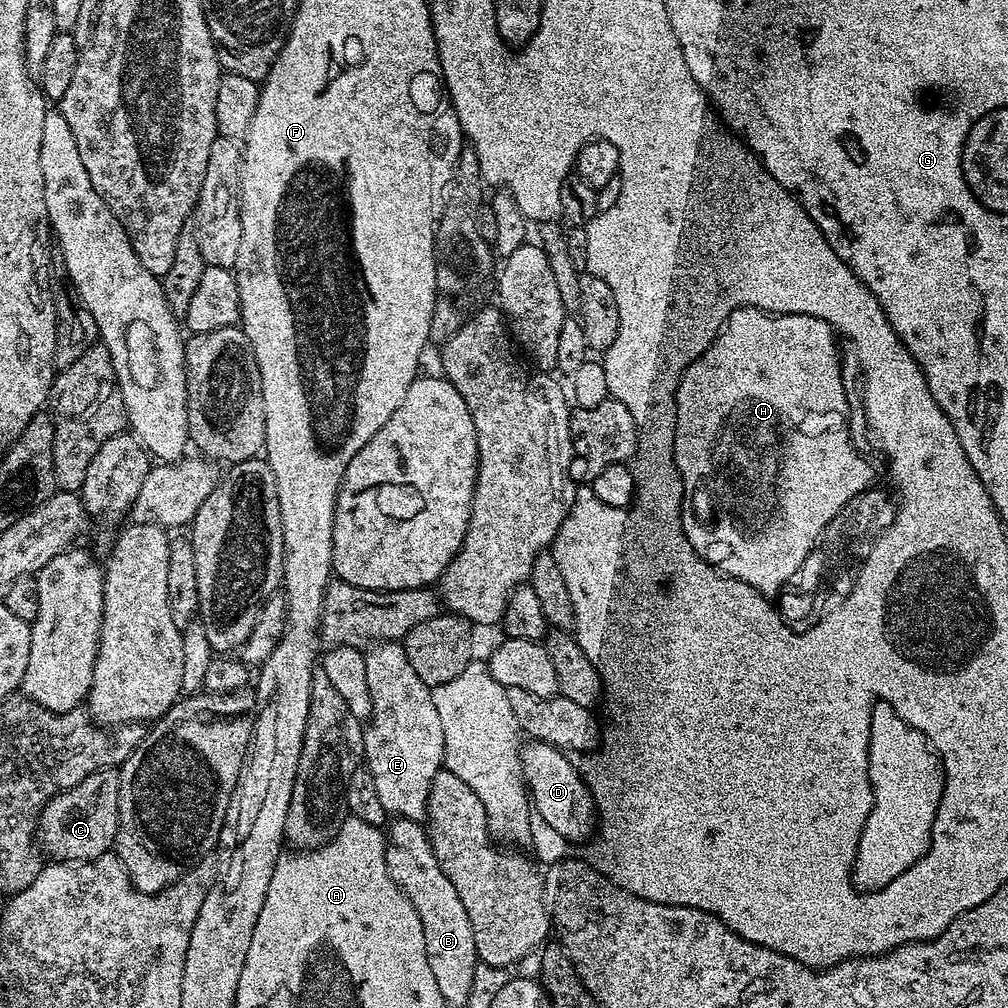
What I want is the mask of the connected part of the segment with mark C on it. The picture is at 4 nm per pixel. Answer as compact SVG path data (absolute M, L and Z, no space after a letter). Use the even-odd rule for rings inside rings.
M115 767L99 768L94 774L82 778L78 786L70 786L65 792L49 798L36 823L36 842L43 855L56 862L79 862L109 852L115 845L120 825L119 789L119 771Z

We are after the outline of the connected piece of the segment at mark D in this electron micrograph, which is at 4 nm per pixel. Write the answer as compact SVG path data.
M539 742L525 743L520 754L524 782L528 785L528 795L535 815L546 818L546 822L554 826L554 830L558 830L558 834L563 836L565 841L587 841L598 824L596 804L592 801L581 769L577 765L575 768L567 759L571 760L553 744Z

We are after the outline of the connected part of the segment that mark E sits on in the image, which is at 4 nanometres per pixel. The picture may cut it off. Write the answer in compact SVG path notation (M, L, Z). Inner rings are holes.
M377 642L364 652L364 661L366 662L366 683L370 685L370 702L372 703L372 714L370 723L364 729L364 759L363 763L374 774L374 787L378 790L378 798L382 801L385 813L395 814L397 817L405 820L423 821L428 814L428 795L432 780L442 770L444 762L444 739L442 738L442 722L438 722L438 709L434 707L434 698L432 690L422 678L414 671L414 666L410 666L410 658L406 658L406 650L403 643L400 642Z

